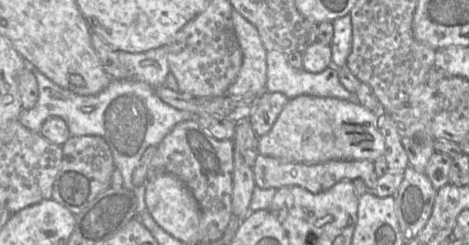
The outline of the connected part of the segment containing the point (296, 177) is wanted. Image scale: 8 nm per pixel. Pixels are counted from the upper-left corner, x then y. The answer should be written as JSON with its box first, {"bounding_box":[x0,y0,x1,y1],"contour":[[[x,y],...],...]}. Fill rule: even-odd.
{"bounding_box":[253,155,378,193],"contour":[[[258,155],[254,162],[253,173],[255,185],[262,189],[281,188],[284,186],[300,186],[312,193],[321,193],[342,180],[362,178],[369,189],[375,187],[378,180],[374,161],[363,160],[329,160],[318,164],[293,163],[275,157]]]}

